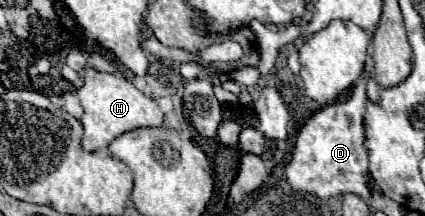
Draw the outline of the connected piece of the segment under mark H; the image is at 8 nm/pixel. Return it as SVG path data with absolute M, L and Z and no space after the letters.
M93 68L85 70L85 84L77 92L81 106L83 106L83 138L81 148L85 152L97 152L105 150L117 136L135 130L135 128L151 128L163 124L163 112L159 110L157 102L147 98L143 92L139 92L131 81L123 75L97 72Z

